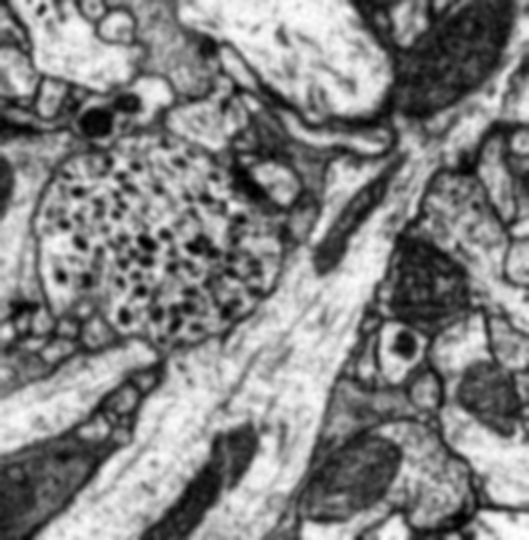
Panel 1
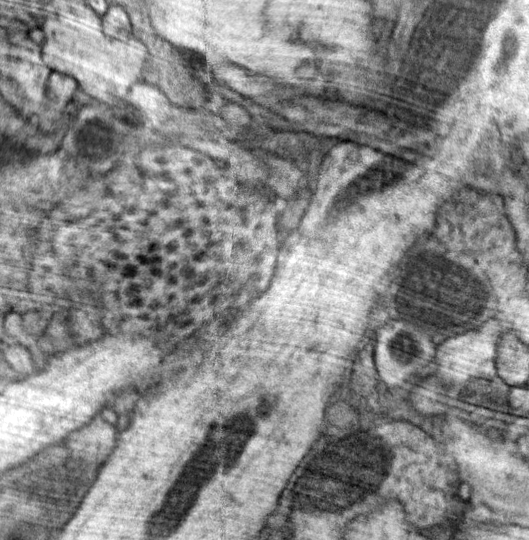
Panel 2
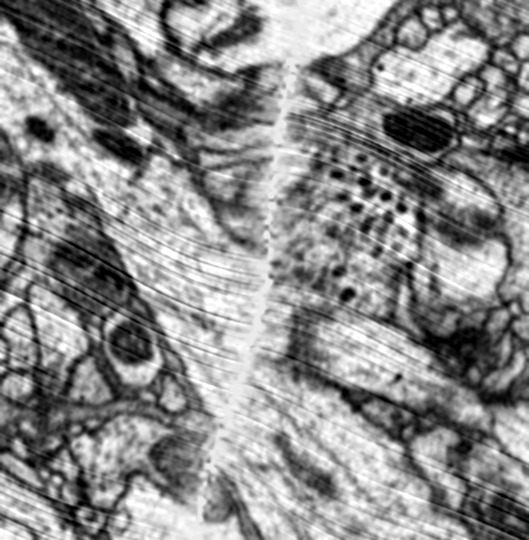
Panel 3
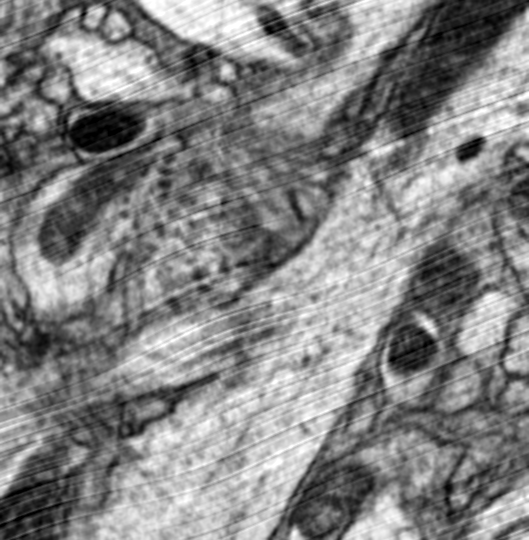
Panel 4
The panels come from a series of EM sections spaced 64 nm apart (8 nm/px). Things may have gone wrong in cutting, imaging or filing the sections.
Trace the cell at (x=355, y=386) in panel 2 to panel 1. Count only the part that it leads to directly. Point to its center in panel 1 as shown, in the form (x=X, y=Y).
(x=366, y=368)

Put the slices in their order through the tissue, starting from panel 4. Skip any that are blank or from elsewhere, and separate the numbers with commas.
4, 3, 2, 1

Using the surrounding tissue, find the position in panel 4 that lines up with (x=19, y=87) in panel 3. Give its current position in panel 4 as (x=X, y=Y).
(x=488, y=108)

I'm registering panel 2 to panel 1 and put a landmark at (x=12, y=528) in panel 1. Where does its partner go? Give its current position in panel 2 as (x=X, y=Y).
(x=23, y=539)

